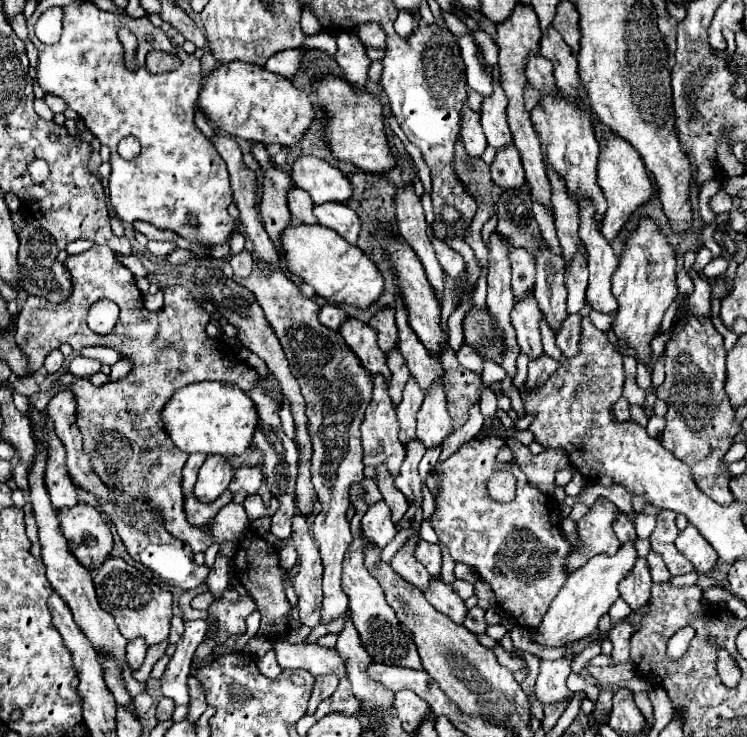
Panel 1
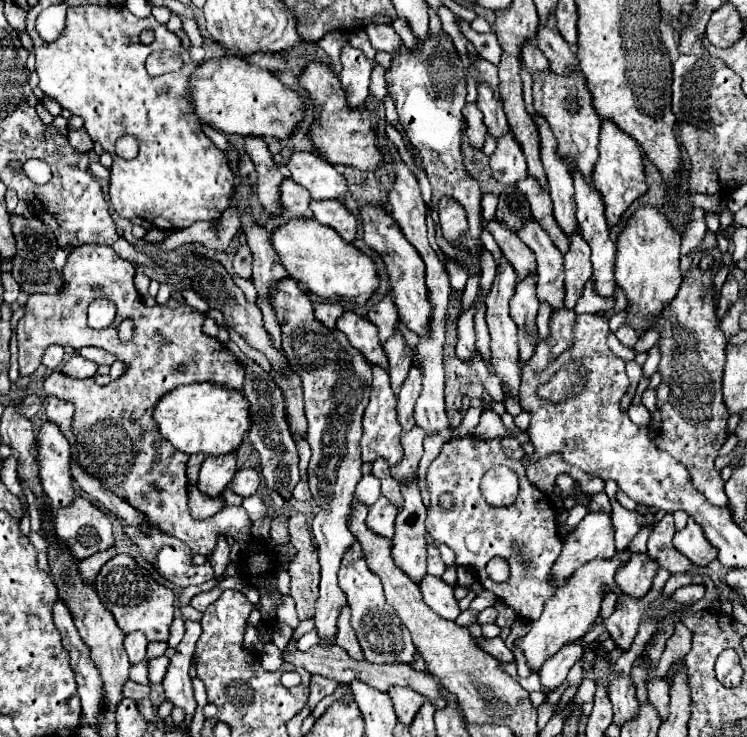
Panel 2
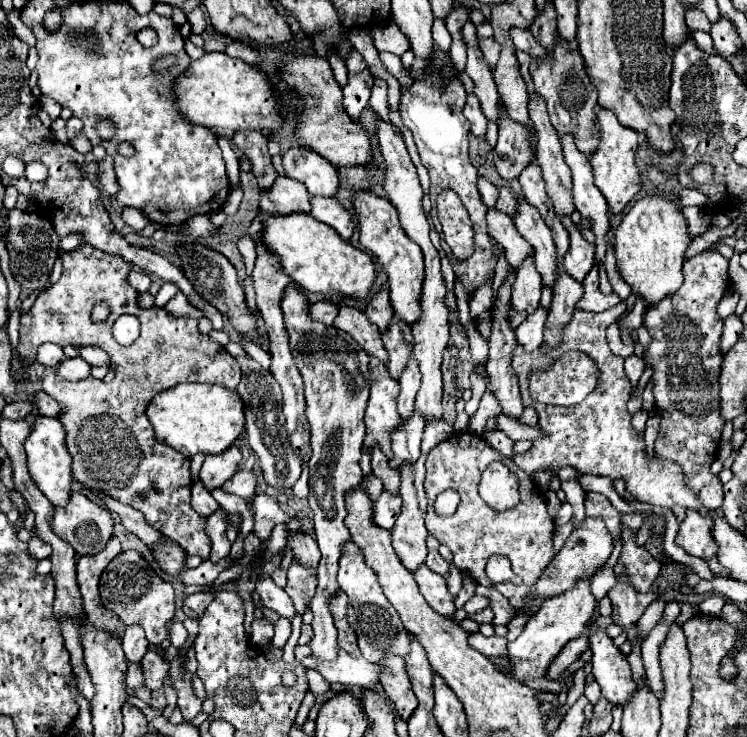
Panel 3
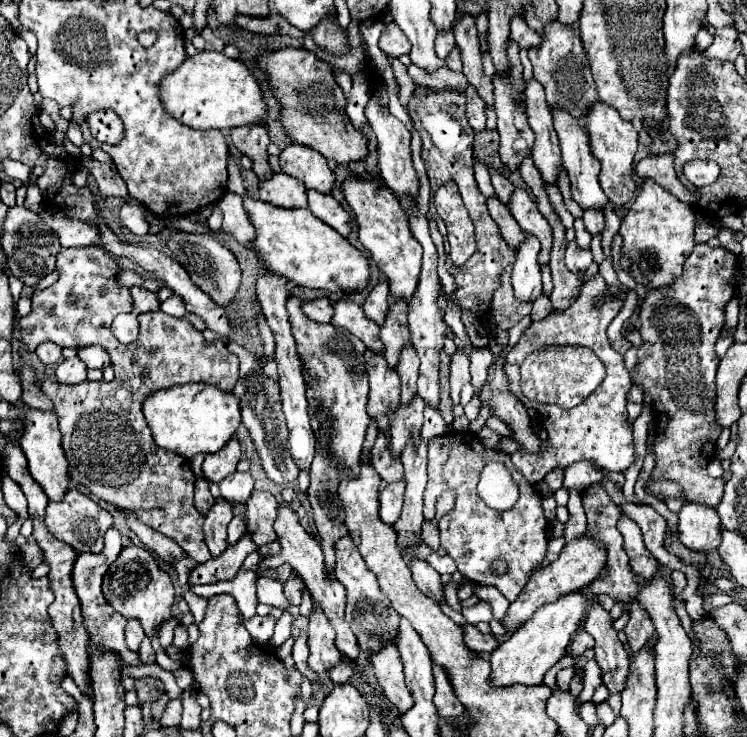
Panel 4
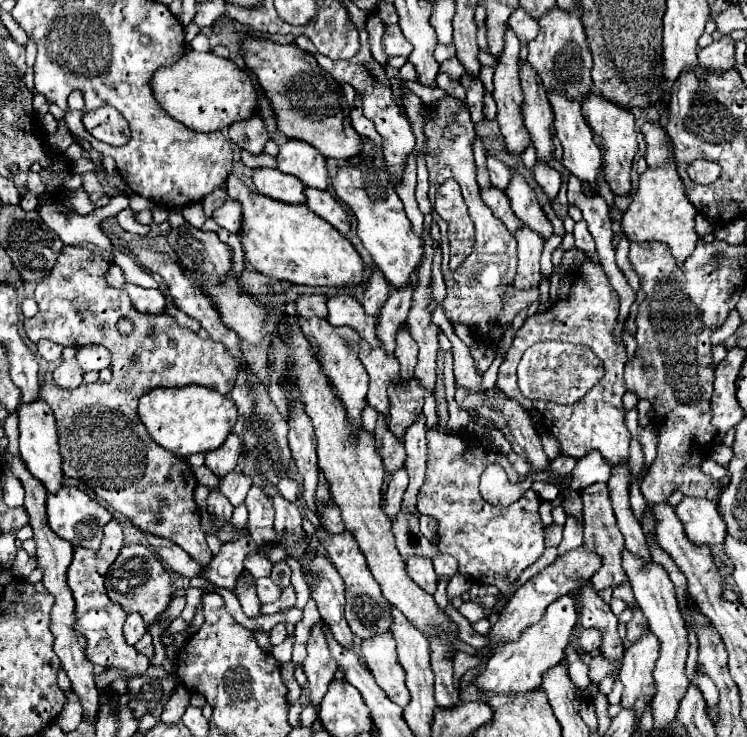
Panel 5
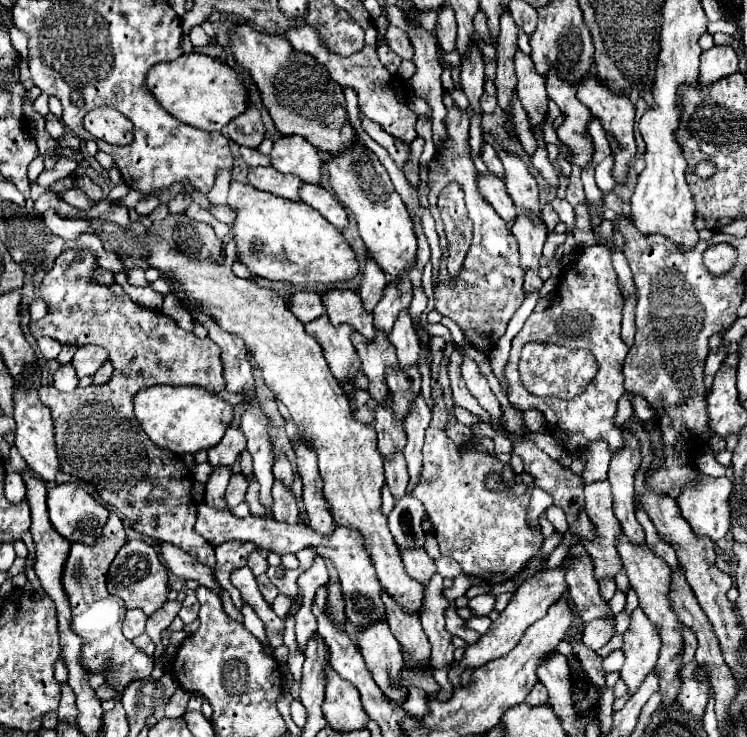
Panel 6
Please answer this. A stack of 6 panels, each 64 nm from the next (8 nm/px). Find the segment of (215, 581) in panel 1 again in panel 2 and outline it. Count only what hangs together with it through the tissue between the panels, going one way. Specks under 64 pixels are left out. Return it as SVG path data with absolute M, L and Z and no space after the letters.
M222 536L220 542L216 542L216 548L214 548L214 552L212 552L210 560L208 560L212 564L212 568L214 568L214 572L216 572L216 578L220 578L222 572L226 570L228 562L230 562L228 554L230 554L230 546L226 542L226 536Z

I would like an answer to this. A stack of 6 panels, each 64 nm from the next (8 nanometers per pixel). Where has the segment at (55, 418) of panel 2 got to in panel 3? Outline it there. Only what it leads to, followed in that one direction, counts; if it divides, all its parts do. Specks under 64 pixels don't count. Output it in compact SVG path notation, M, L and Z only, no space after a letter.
M42 390L36 392L36 394L30 398L30 402L32 402L32 404L36 406L36 410L38 410L40 414L44 414L44 416L58 416L58 414L60 414L60 406L56 404L56 400L54 400L52 396L44 394Z

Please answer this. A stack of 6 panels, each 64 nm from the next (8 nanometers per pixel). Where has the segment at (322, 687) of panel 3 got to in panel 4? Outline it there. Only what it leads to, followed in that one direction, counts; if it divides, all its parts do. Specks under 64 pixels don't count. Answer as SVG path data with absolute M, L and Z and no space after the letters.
M302 630L302 632L300 632L300 636L298 636L298 640L294 642L294 654L292 654L292 658L294 658L294 662L296 662L296 668L302 672L302 676L306 676L312 684L316 684L316 682L314 682L314 678L312 678L312 674L310 674L310 670L308 670L308 666L306 666L306 660L308 660L306 630Z

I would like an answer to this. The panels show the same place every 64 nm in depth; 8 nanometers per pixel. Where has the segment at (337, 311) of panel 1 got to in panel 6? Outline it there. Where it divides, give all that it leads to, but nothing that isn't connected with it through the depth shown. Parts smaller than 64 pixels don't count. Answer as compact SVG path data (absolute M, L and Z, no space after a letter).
M302 290L302 292L296 292L296 294L290 294L288 296L288 308L296 314L296 318L300 322L312 322L316 318L320 318L326 308L322 304L322 298L316 294L316 292L308 292L308 290Z

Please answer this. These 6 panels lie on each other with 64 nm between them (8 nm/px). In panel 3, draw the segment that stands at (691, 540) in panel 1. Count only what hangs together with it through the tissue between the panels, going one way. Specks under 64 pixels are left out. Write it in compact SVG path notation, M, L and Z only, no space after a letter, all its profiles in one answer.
M686 512L676 536L676 544L688 554L704 560L714 556L716 542L712 540L712 528L708 528L708 516L700 516L700 512Z

